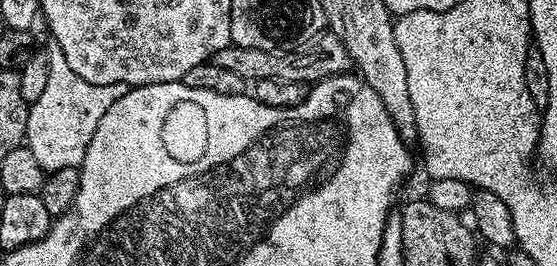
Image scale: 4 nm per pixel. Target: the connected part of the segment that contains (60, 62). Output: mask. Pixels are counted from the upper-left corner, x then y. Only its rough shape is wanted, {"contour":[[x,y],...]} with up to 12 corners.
{"contour":[[49,41],[24,142],[46,172],[79,168],[122,84],[82,80]]}

